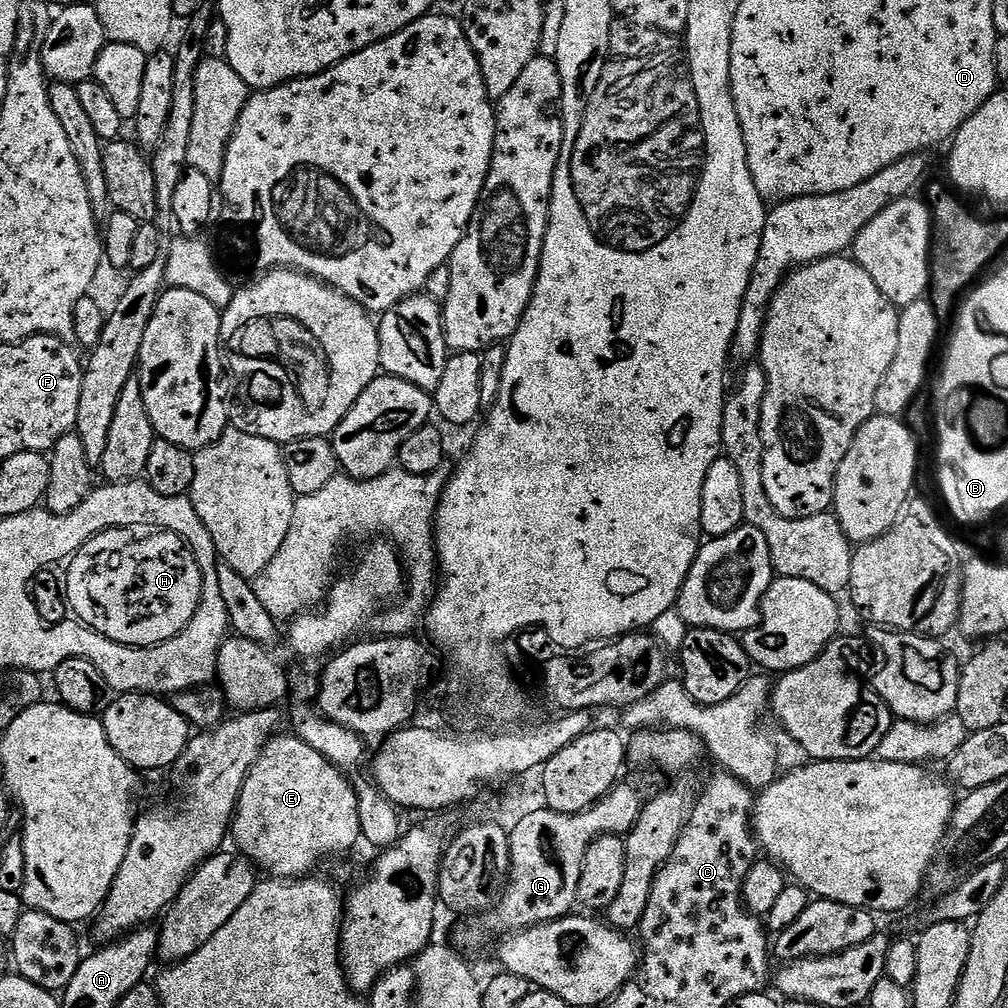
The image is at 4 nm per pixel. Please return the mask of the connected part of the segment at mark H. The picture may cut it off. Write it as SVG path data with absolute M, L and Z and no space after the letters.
M112 529L96 535L75 553L66 574L64 593L72 598L76 610L92 626L106 632L108 636L124 642L154 642L176 632L201 602L204 578L197 559L180 536L172 532L154 532L144 538L137 536L131 529Z

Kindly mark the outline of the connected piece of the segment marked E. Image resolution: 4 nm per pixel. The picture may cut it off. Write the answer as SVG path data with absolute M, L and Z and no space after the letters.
M293 734L277 735L268 741L254 762L240 791L236 815L232 818L231 839L261 873L281 880L299 880L312 872L327 856L340 856L361 841L361 816L358 814L356 789L349 777L313 747Z

